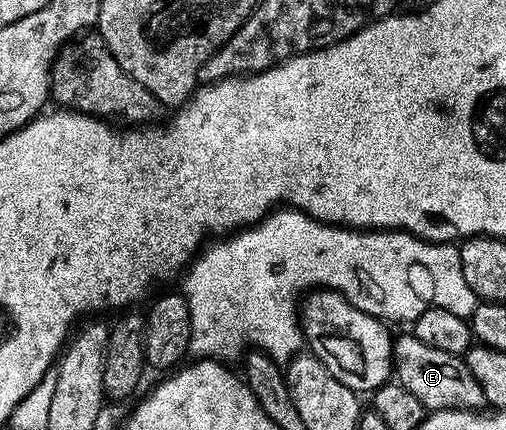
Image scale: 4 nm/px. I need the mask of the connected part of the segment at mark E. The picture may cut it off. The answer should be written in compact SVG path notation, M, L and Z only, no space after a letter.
M411 333L396 335L392 345L392 362L394 375L399 383L428 411L438 409L480 409L485 406L482 389L465 366L459 355L442 353L442 349L430 349L430 345L422 345Z

